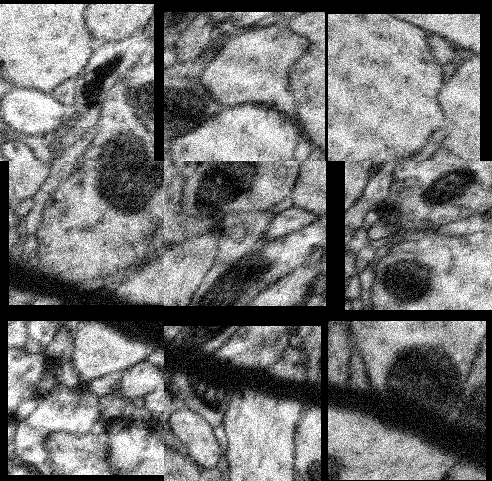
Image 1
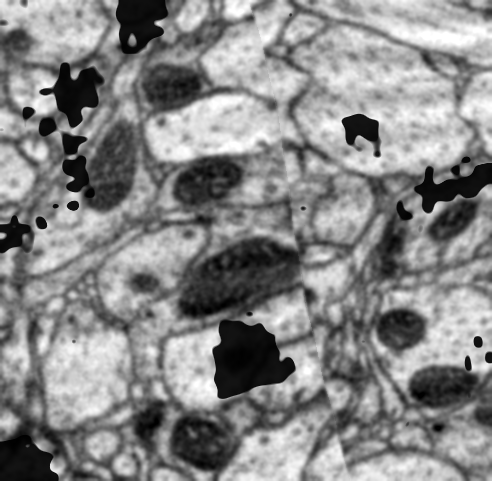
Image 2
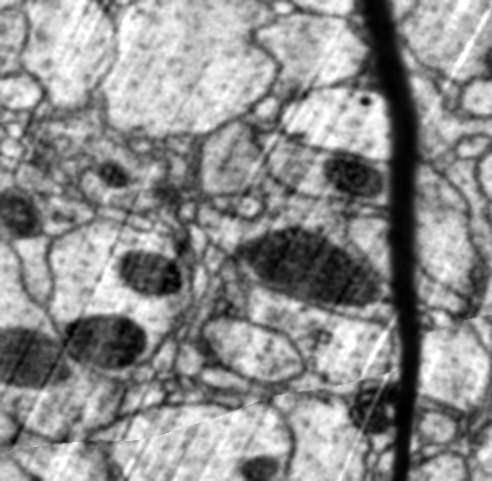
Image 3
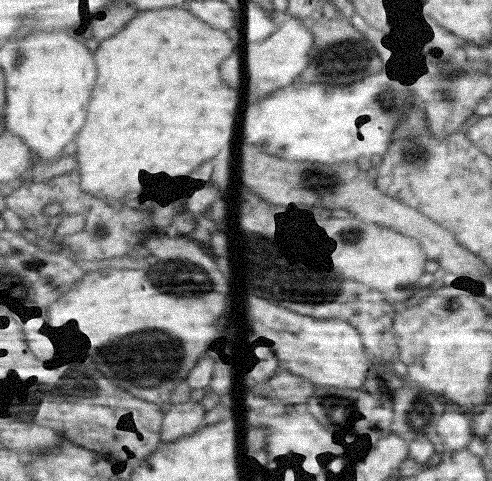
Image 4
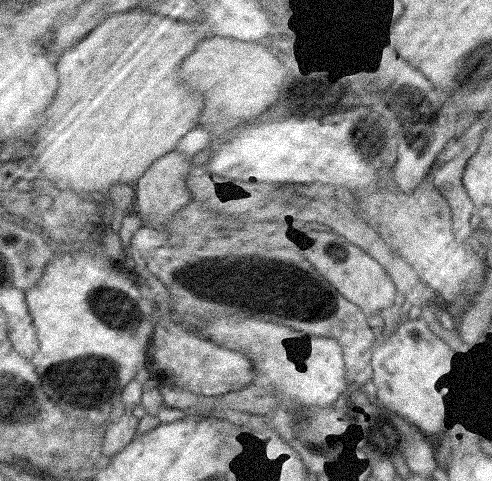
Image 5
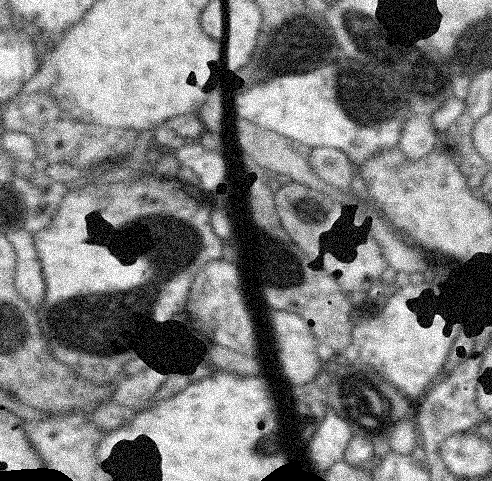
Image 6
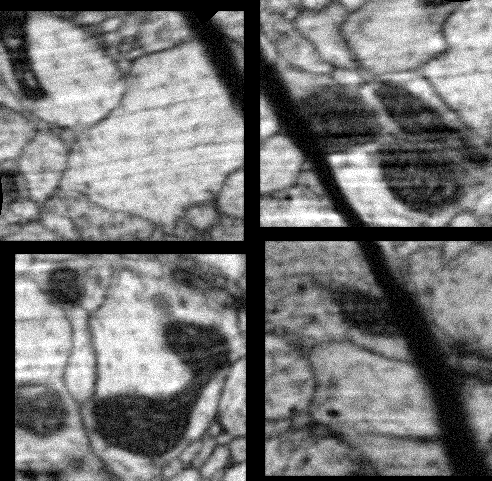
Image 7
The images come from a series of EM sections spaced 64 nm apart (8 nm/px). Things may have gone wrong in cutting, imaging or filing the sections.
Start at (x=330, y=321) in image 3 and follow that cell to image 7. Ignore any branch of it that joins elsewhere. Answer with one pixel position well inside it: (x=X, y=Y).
(x=367, y=392)

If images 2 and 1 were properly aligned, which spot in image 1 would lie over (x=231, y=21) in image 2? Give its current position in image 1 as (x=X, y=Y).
(x=242, y=30)

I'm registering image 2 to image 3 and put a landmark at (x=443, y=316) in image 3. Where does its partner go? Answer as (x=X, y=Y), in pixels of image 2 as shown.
(x=54, y=302)

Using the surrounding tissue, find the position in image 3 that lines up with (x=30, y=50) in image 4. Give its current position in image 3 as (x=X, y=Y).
(x=53, y=4)

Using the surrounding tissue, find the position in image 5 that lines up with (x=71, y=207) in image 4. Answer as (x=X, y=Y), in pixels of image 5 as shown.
(x=39, y=186)

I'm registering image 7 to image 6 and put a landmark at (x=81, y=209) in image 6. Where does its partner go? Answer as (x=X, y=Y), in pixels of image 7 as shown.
(x=127, y=294)

